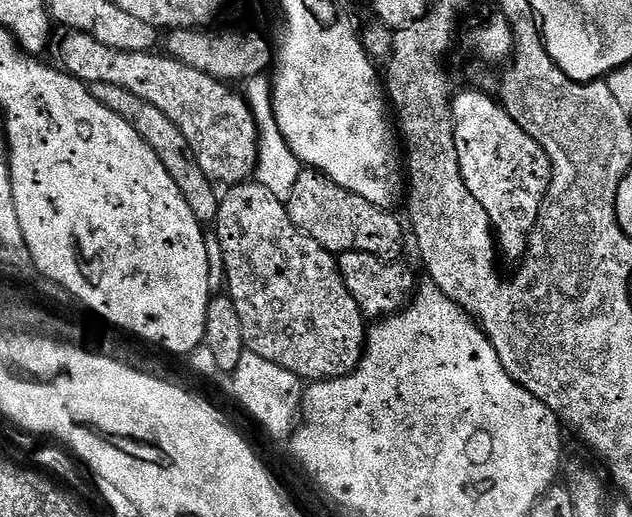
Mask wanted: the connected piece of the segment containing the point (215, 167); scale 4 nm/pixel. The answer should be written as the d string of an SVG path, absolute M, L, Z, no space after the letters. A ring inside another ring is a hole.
M67 31L64 34L63 46L59 49L60 55L63 56L63 62L61 62L63 72L82 81L88 87L96 85L98 82L110 83L113 86L125 87L138 98L153 103L159 111L169 116L169 119L172 119L173 123L180 128L182 135L189 142L194 158L201 166L201 171L212 181L212 184L220 186L223 184L223 187L230 187L244 184L254 176L259 157L260 132L257 130L254 111L242 94L235 95L228 84L217 81L211 76L205 75L204 72L186 67L180 61L166 55L115 50L99 43L89 33Z

